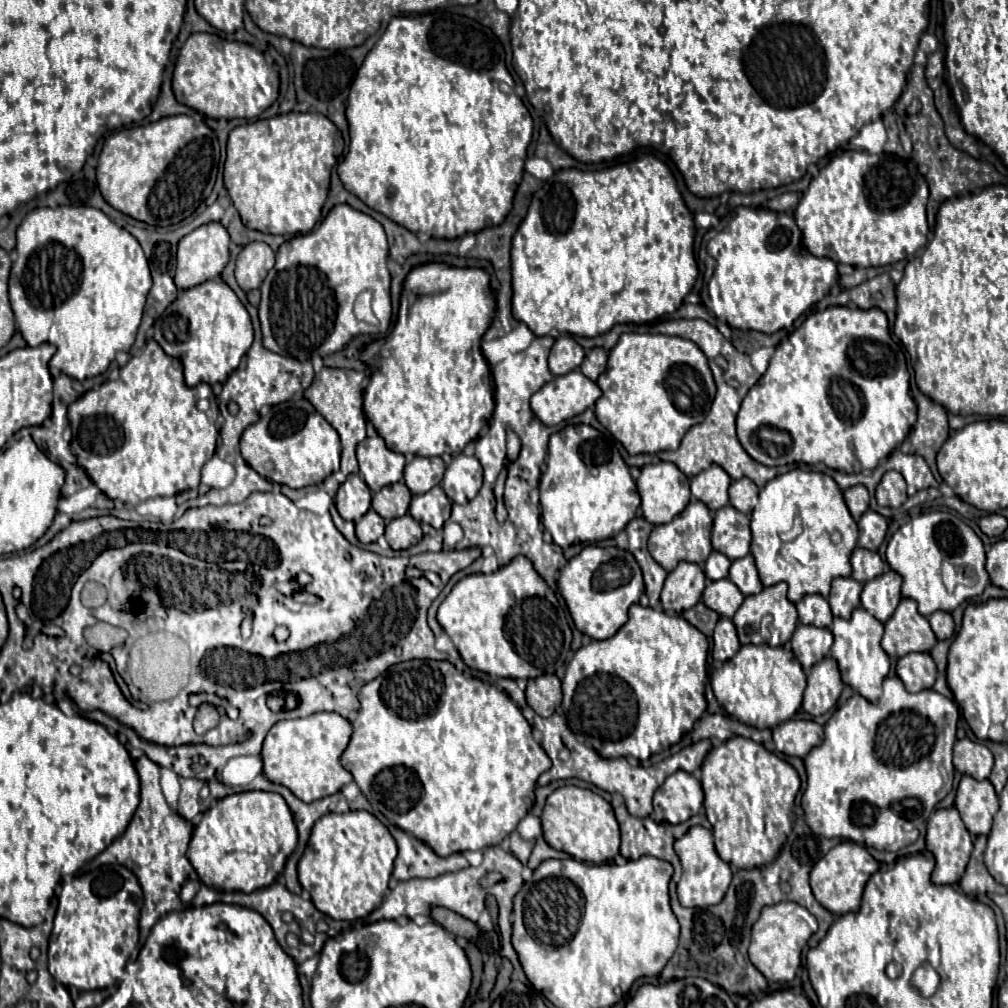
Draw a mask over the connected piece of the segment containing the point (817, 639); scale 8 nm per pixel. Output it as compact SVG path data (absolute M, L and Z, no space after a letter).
M803 624L797 626L791 638L791 650L805 672L809 672L811 666L829 656L831 644L833 644L833 634L827 628L815 628Z

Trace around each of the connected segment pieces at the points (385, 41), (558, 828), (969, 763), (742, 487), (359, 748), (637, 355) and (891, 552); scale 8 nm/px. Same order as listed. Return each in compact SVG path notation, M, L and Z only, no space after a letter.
M433 10L427 14L419 14L419 16L395 16L391 18L391 22L387 24L383 36L379 38L379 42L371 48L371 52L365 56L353 84L351 84L351 92L349 92L349 104L347 104L347 122L349 122L349 152L343 158L343 162L337 166L341 184L355 194L357 198L361 198L369 208L381 212L383 216L391 218L395 224L407 228L409 232L425 232L431 238L459 238L463 234L477 234L483 228L489 226L499 226L505 216L511 212L513 206L513 196L515 190L521 182L523 176L523 164L525 164L525 156L527 156L527 146L531 142L531 134L533 134L533 118L529 114L529 110L525 108L523 100L517 94L503 94L499 92L497 84L499 82L507 82L509 86L513 86L513 78L505 66L505 54L503 54L503 46L501 42L493 36L493 32L485 26L481 26L479 22L461 16L461 14L453 14L447 10Z
M561 786L551 792L541 814L541 826L545 842L551 848L567 852L579 862L601 864L619 852L619 824L611 804L585 788Z
M969 738L957 740L953 748L953 764L959 772L973 776L975 780L985 780L993 768L993 754L987 746L971 742Z
M749 478L733 480L729 486L729 498L733 508L737 508L743 514L749 514L759 500L759 488Z
M409 660L391 666L359 692L359 716L341 764L353 774L369 804L389 822L429 844L439 856L501 844L535 802L535 782L551 760L535 742L531 726L513 700L477 678L463 676L451 662Z
M621 334L617 346L609 352L607 370L597 378L597 386L603 394L595 402L595 416L631 456L677 450L685 432L705 420L715 398L713 374L699 346L691 340L665 334Z
M929 512L913 518L909 524L901 526L889 540L887 562L893 572L903 578L901 594L911 598L919 606L921 616L931 616L937 610L953 612L969 596L953 596L945 590L941 582L941 564L949 560L953 566L969 570L975 574L975 586L979 592L989 584L989 574L985 570L985 548L981 538L955 514L951 512Z

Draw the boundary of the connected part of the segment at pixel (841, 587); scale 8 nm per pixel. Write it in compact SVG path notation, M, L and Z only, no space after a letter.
M835 578L831 584L831 596L829 596L833 616L841 616L849 620L851 612L859 606L861 588L863 584L859 584L853 578Z

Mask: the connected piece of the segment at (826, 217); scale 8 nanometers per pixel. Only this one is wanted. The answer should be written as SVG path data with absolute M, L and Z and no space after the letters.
M847 150L841 156L833 158L825 168L821 168L819 176L811 180L807 192L801 196L795 210L795 222L803 234L805 248L813 256L825 256L837 264L841 262L859 268L885 266L917 254L927 244L927 198L927 182L911 160L893 154L877 156L869 152Z

